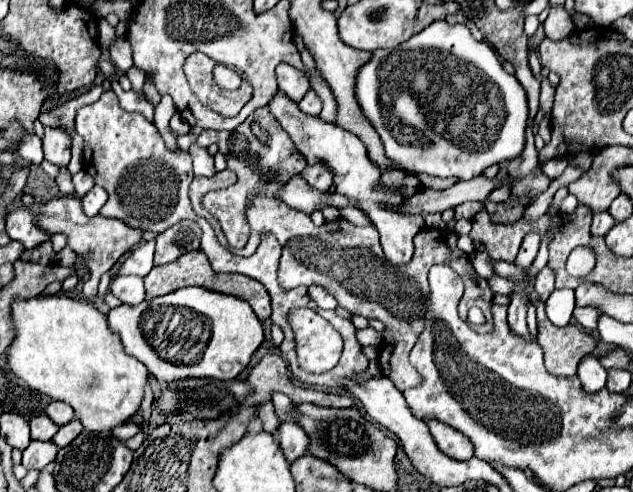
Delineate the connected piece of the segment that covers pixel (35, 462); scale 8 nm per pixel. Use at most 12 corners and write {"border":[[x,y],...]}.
{"border":[[31,442],[23,452],[27,470],[43,470],[57,458],[57,446]]}

